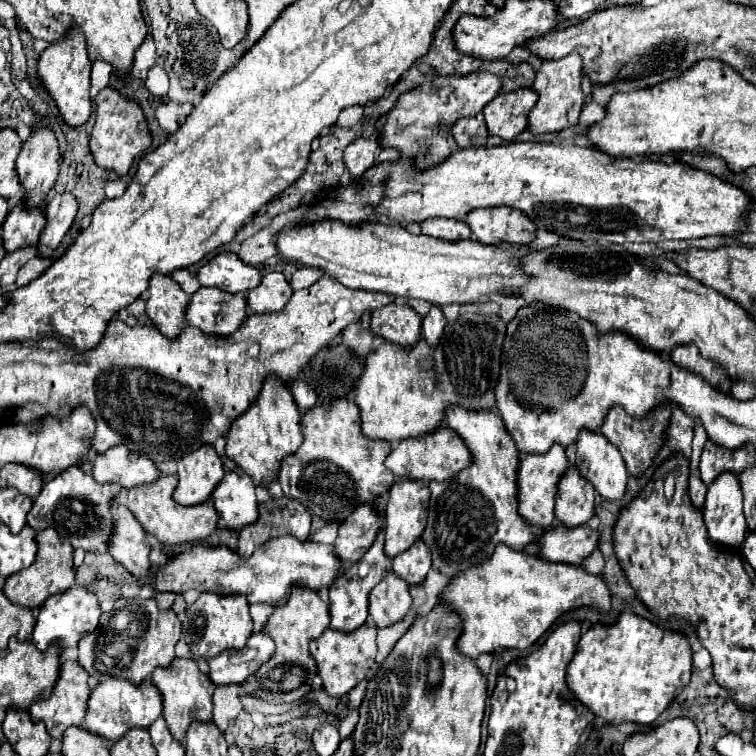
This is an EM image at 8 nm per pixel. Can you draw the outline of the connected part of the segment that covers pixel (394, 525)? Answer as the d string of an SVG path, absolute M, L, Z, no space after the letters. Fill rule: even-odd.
M400 480L400 484L394 484L390 488L390 502L386 506L386 544L384 544L384 552L390 558L408 550L422 536L424 526L426 526L428 500L430 500L428 482Z

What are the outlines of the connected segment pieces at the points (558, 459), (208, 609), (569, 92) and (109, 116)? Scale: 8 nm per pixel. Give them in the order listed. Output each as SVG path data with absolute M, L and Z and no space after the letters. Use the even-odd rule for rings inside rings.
M556 444L546 454L528 454L520 462L518 470L518 512L536 528L546 528L554 520L554 498L556 498L556 486L558 480L566 474L570 468L570 462L566 458L564 446Z
M212 592L200 594L200 598L186 608L186 618L182 620L182 638L190 648L190 658L198 662L200 658L212 658L222 650L234 648L242 650L252 634L252 618L248 612L248 602L240 594L220 596Z
M572 52L564 56L562 60L546 60L542 62L540 70L536 72L532 90L538 92L538 102L530 110L528 116L528 132L532 134L546 134L546 132L560 132L566 128L572 128L578 124L578 116L584 106L584 94L582 94L582 76L580 76L580 64L582 58L578 52Z
M104 88L100 94L96 94L94 102L96 102L96 124L90 136L90 152L94 156L94 162L100 168L114 170L118 176L126 176L134 158L140 152L144 152L152 142L142 108L136 102L126 100L118 90L112 88Z

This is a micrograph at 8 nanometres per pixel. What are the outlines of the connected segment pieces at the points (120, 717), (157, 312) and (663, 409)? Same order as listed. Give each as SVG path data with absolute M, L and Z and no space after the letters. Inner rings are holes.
M110 678L106 682L100 682L92 690L84 724L90 732L116 742L130 728L148 728L160 714L162 714L162 698L160 698L160 690L156 690L154 684L146 682L140 686L134 686L126 680Z
M154 274L150 280L150 298L146 300L146 314L150 316L152 324L166 336L178 338L180 332L186 328L186 308L190 296L170 278L164 274Z
M668 404L666 406L658 406L656 410L652 410L652 414L646 414L640 420L628 416L620 406L614 406L608 412L600 432L604 434L604 438L608 438L608 442L612 442L620 450L620 454L622 454L622 458L626 462L628 474L642 476L646 472L646 468L652 464L654 456L662 450L664 440L666 440L668 424L670 424L670 406Z

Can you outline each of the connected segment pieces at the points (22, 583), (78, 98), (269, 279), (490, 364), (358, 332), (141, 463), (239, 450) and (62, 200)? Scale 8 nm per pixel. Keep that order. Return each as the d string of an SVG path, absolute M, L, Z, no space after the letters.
M52 528L38 532L36 542L38 542L36 562L32 566L12 574L12 578L6 578L6 584L4 584L6 598L10 602L14 602L18 606L26 606L26 608L40 608L48 596L60 594L62 590L68 590L74 584L74 564L72 564L74 548L64 538L58 540L56 530L52 530Z
M70 28L66 36L54 44L50 44L38 60L38 74L50 92L50 96L56 100L62 120L72 126L80 128L88 122L92 114L92 98L90 98L90 68L92 62L86 52L86 40L80 28Z
M270 272L262 278L260 286L248 292L248 306L256 314L278 312L292 296L292 288L282 272Z
M462 314L456 322L448 322L438 346L428 348L424 340L414 348L400 348L384 342L366 358L364 374L356 384L356 400L362 416L362 434L372 440L388 440L394 446L404 438L430 434L446 416L448 406L460 406L464 410L492 410L494 388L500 378L500 354L506 334L506 322L498 314Z
M356 322L356 324L350 324L350 326L342 332L344 344L346 344L354 354L358 354L360 358L364 358L364 356L368 354L368 348L370 348L370 344L372 344L372 338L374 338L372 330L362 330L358 322Z
M112 446L104 454L96 456L92 476L96 482L116 482L128 490L140 484L156 482L160 472L150 458L134 454L126 446Z
M272 376L266 378L254 406L250 406L250 410L246 410L240 418L232 422L224 438L226 438L226 456L234 460L246 474L252 476L254 486L268 490L270 482L278 478L282 458L296 454L296 450L302 444L300 410L292 394L286 390L286 384Z
M70 192L56 194L46 204L46 228L40 236L38 250L40 258L52 258L58 244L62 242L64 234L70 230L78 212L78 202Z

